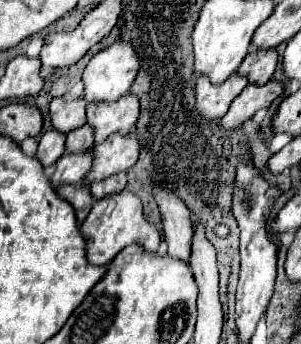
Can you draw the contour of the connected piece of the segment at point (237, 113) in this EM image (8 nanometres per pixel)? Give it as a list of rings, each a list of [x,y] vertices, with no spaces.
[[[269,81],[261,87],[257,85],[247,85],[231,103],[227,115],[221,119],[221,127],[225,131],[235,131],[241,127],[247,119],[251,119],[259,109],[269,107],[279,95],[283,93],[283,85]]]

